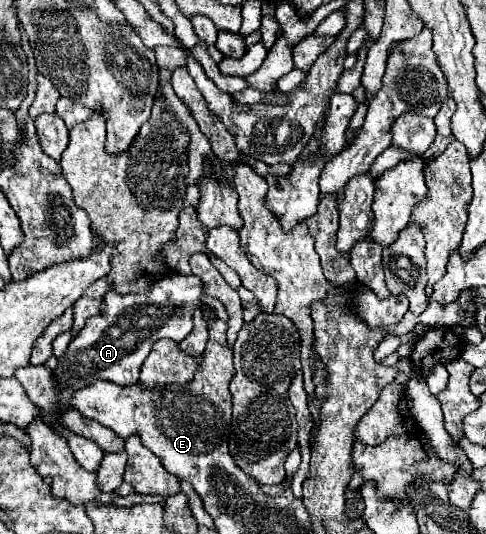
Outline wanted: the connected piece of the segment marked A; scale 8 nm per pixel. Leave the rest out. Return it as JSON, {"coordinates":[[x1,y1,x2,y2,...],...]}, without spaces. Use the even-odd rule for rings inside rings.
{"coordinates":[[175,272,155,280,143,294,119,296,119,292,109,290,103,298,101,314,87,320,85,328,69,344,65,356,59,358,59,366,53,370,53,380,61,390,61,404,71,404,73,392,91,384,93,376,125,386,129,382,137,384,139,368,157,340,171,338,181,342,193,332,193,312,197,308,201,310,203,296,203,282,199,276,183,276]]}

